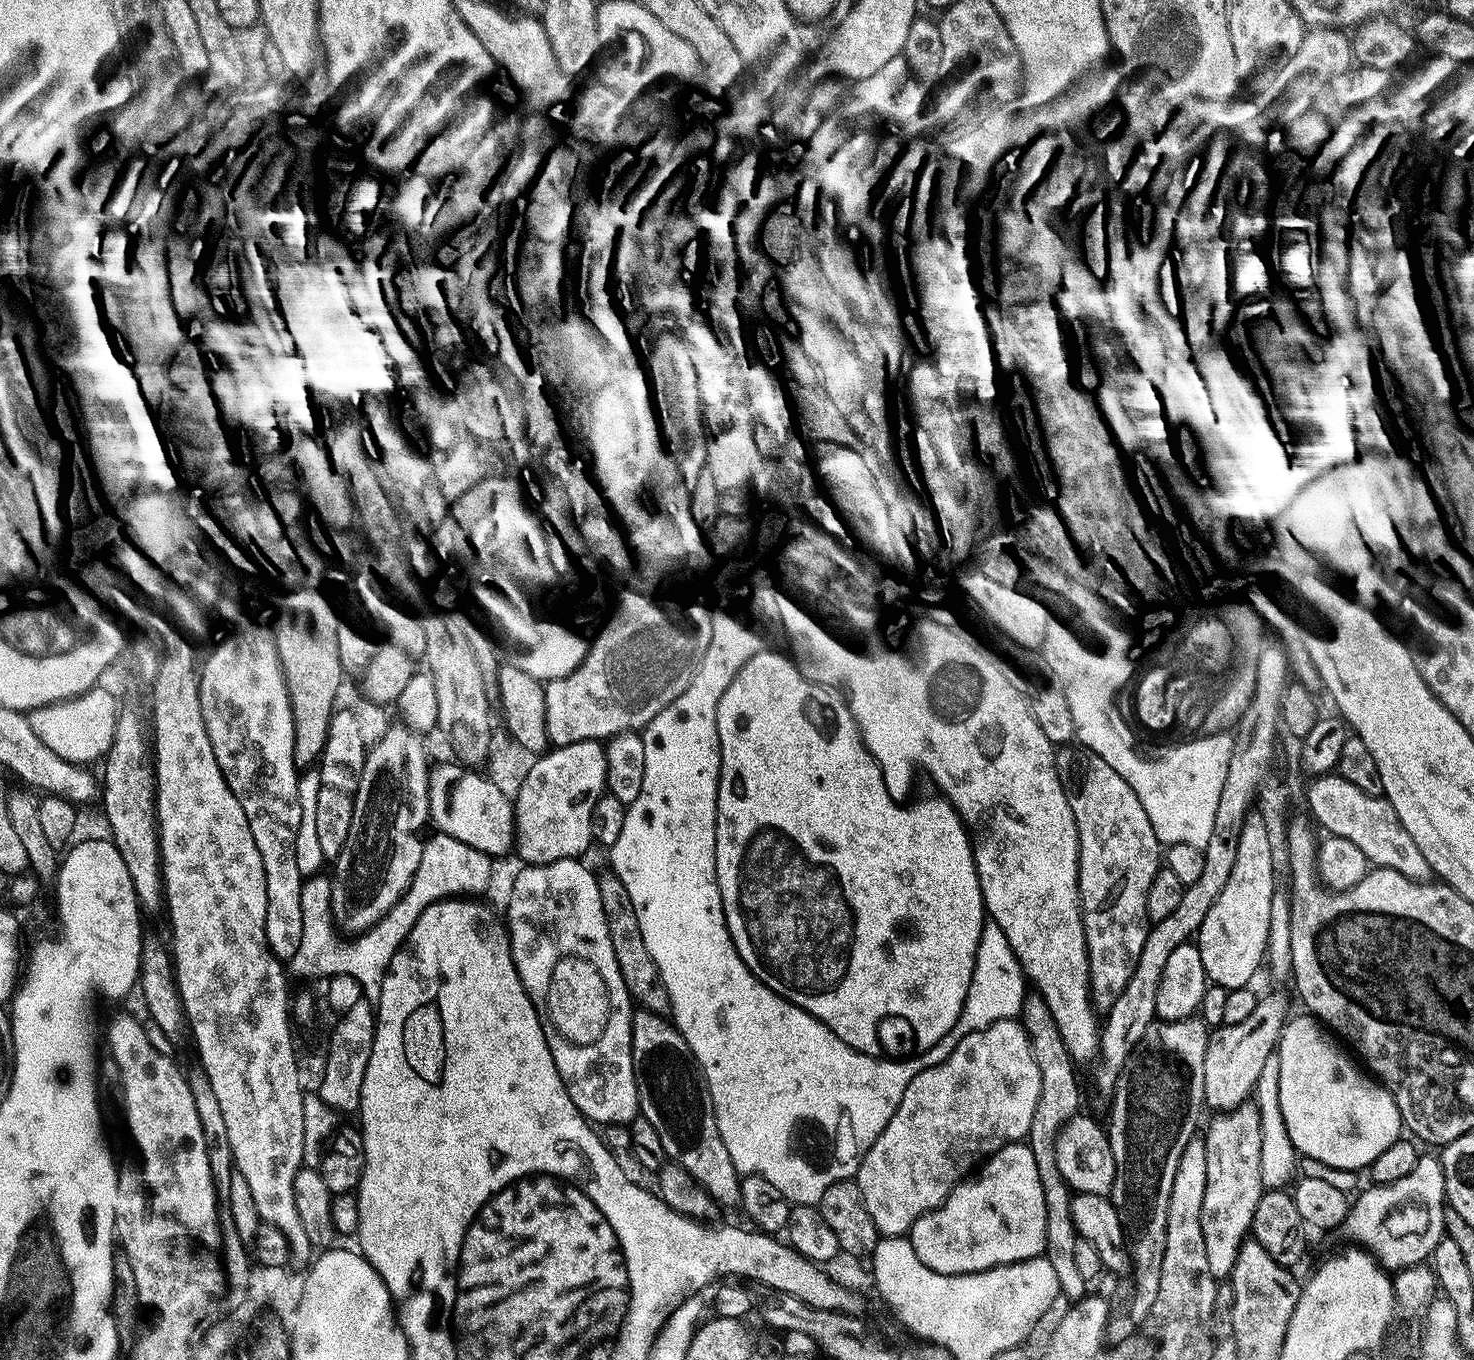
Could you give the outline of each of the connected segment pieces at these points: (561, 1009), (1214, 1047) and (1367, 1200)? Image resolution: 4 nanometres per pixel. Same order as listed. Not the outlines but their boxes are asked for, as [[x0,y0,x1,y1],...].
[[506,859,640,1126],[1204,992,1292,1114],[1342,1154,1449,1272]]

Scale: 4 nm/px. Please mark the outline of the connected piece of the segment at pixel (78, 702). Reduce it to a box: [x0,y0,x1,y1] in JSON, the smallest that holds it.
[32,686,118,762]

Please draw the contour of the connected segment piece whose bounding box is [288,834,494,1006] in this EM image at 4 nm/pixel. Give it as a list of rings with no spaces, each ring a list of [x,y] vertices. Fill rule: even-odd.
[[[443,834],[433,837],[433,840],[429,839],[424,845],[422,866],[418,866],[408,893],[390,910],[390,914],[378,921],[376,927],[349,939],[352,941],[348,945],[339,940],[341,937],[332,919],[331,879],[324,874],[307,877],[302,890],[302,919],[306,931],[302,933],[301,949],[288,962],[289,975],[300,980],[349,975],[361,984],[363,999],[370,1001],[373,1006],[379,1005],[382,982],[388,975],[388,968],[418,924],[418,918],[422,918],[422,914],[430,910],[430,906],[443,900],[483,897],[483,892],[492,884],[493,857],[466,846],[466,842],[458,842],[458,838]]]

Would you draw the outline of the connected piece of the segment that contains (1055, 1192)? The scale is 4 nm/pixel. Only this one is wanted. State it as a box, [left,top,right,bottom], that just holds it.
[1022,994,1090,1302]

